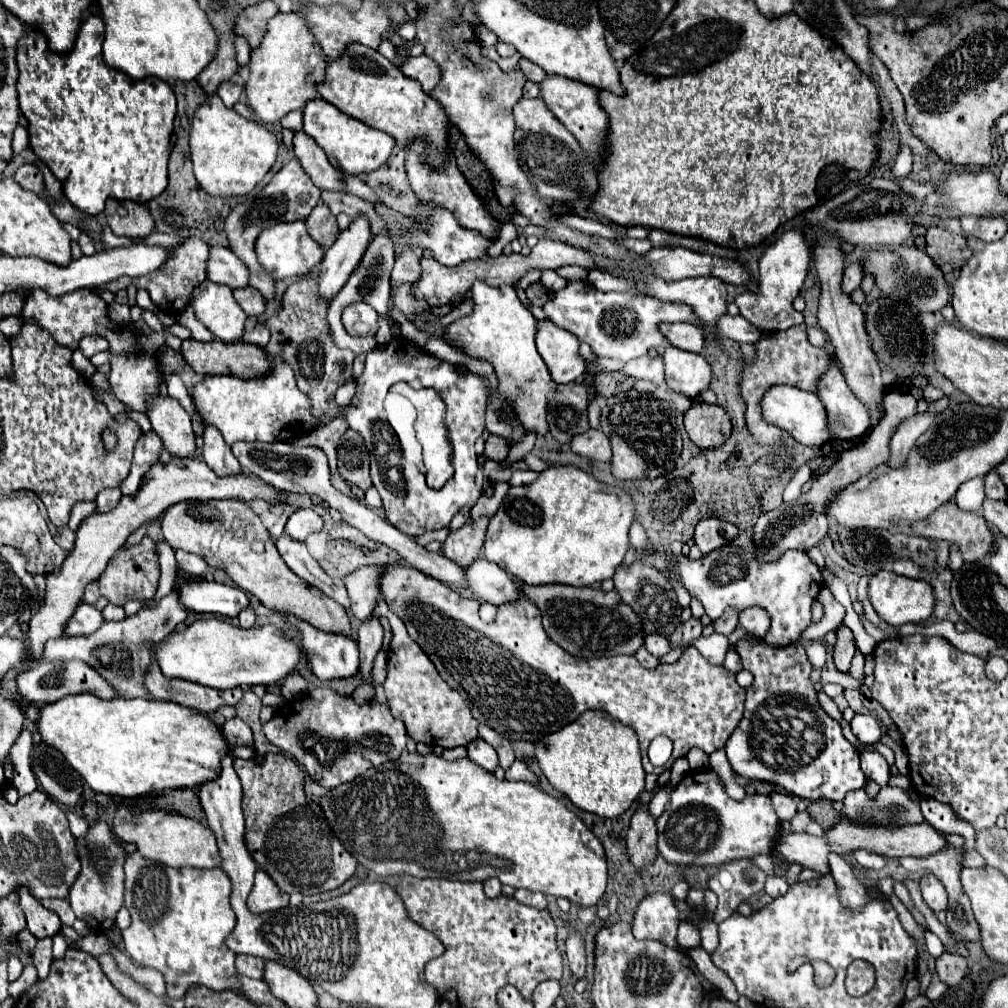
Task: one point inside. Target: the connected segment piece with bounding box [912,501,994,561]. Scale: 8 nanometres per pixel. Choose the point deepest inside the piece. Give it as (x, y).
(969, 532)

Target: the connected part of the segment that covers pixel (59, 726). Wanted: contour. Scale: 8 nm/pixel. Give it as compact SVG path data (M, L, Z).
M80 693L80 695L68 695L56 703L48 703L44 707L40 707L40 713L38 713L38 719L36 719L36 727L38 727L38 733L42 737L42 741L60 751L64 755L64 759L68 761L70 767L74 767L80 777L86 781L86 785L94 791L94 793L104 793L104 795L112 795L112 797L122 797L122 799L142 799L144 795L152 795L152 793L158 793L158 791L166 791L166 789L178 789L178 787L198 787L200 783L206 783L210 779L216 779L218 773L220 773L220 759L224 757L224 753L228 753L226 749L226 741L222 737L222 731L220 727L206 715L202 713L194 713L192 709L188 707L182 707L178 703L172 703L172 701L146 701L146 699L110 699L110 701L104 701L104 699L96 699L94 695L88 695L88 693Z

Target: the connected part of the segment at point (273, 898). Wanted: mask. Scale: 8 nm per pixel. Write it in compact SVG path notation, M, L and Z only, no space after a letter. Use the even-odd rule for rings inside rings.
M256 871L256 885L252 889L247 899L249 910L253 914L280 911L288 907L288 895L282 893L264 871Z

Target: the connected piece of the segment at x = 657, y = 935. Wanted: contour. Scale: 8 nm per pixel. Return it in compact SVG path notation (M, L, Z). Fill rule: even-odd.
M650 893L636 909L632 931L636 933L636 939L656 939L676 951L682 951L682 947L676 941L678 925L680 911L676 907L674 895Z

